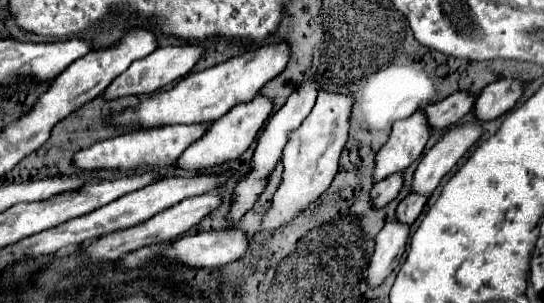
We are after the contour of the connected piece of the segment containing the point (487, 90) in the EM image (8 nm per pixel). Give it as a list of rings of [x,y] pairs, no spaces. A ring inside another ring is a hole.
[[[501,78],[483,88],[475,100],[475,114],[479,120],[493,120],[509,112],[521,98],[521,80]]]

